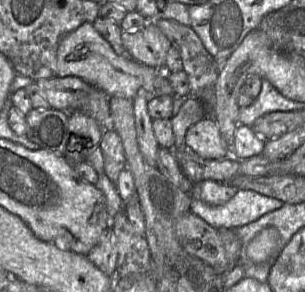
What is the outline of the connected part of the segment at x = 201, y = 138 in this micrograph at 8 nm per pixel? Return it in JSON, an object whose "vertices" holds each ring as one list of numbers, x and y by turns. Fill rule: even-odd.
{"vertices":[[211,117,200,120,187,130,185,146,205,159,221,159,230,154,230,148]]}

